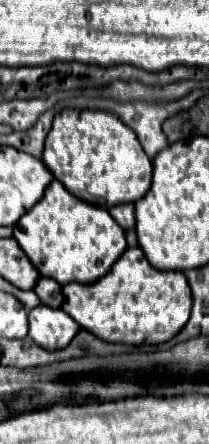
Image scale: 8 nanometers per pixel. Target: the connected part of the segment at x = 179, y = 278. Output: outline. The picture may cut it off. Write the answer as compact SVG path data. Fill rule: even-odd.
M128 248L118 258L118 262L110 268L110 272L106 276L98 278L96 282L90 282L90 284L70 282L70 284L62 286L62 292L64 292L62 310L66 314L74 316L74 320L78 320L78 324L82 328L90 328L90 332L94 332L96 336L102 336L102 340L134 344L134 346L160 344L160 342L174 338L182 330L182 326L188 322L190 308L192 308L192 294L190 294L186 276L180 270L154 268L146 260L142 248Z

